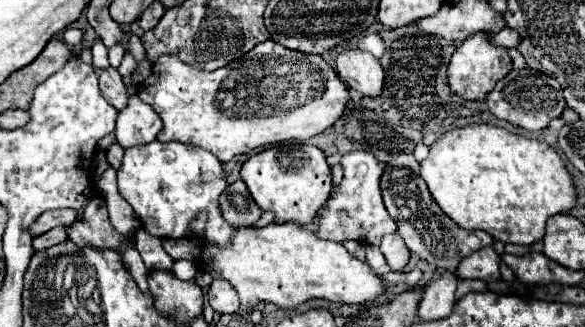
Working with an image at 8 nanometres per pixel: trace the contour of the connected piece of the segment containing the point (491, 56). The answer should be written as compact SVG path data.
M477 34L463 40L461 46L455 50L447 70L447 80L449 80L451 92L461 96L463 100L485 100L493 84L505 78L507 72L511 72L511 58L507 54L507 48L493 46L489 42L489 34Z

